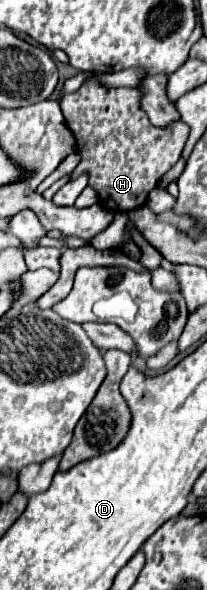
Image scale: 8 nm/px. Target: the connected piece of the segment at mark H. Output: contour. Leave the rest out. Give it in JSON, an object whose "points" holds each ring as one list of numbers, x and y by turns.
{"points":[[88,81,88,83,86,83,84,87,80,87,76,93,64,97,64,99,62,99,62,113,64,113,64,119,66,119,68,129,72,131,74,139,76,139,76,153,80,155,80,163,78,163,78,167,70,173,70,179,76,179,78,175,88,173,88,185,98,193,100,203,112,211,128,213,128,211,146,205,148,193,158,185,160,177,162,177,168,169,172,169,172,167,178,163,180,153,182,153,182,147,184,147,184,143,186,143,186,139,188,139,188,133,190,133,190,127,188,127,186,123,182,123,182,121,174,121,174,123,168,125,168,127,154,127,154,125,148,121,148,117,144,115,144,111,140,111,140,103,136,103,136,91,134,91,134,89,130,89,130,87,118,87,118,89,114,89,114,87,104,87,104,85,100,85,98,81]]}

